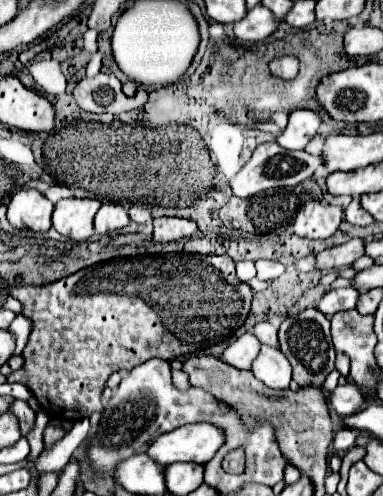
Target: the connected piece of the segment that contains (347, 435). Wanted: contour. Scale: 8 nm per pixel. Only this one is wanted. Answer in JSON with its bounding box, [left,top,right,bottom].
[333,428,367,452]

